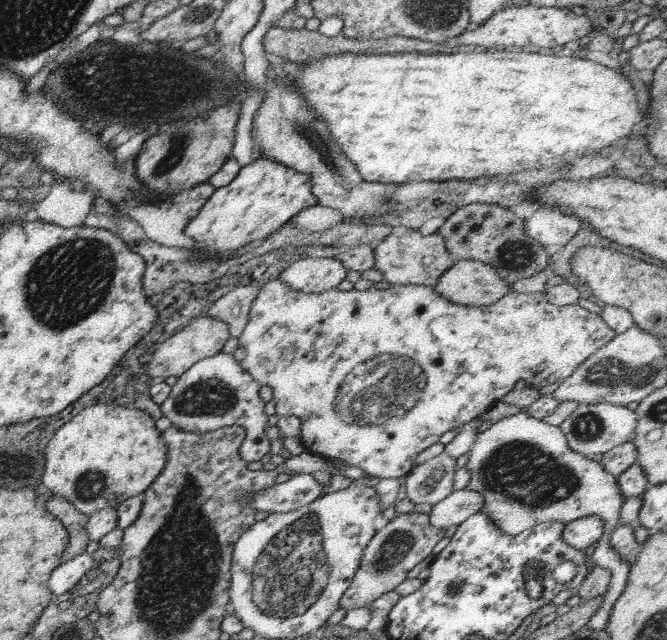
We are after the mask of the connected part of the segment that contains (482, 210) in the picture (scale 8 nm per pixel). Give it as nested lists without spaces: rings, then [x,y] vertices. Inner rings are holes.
[[[470,204],[456,210],[454,214],[446,219],[446,222],[439,229],[438,234],[444,238],[446,248],[455,259],[476,260],[489,264],[499,271],[505,281],[510,285],[516,280],[531,278],[540,272],[547,272],[550,268],[552,255],[548,255],[546,248],[524,234],[524,219],[516,216],[510,209],[492,204]]]

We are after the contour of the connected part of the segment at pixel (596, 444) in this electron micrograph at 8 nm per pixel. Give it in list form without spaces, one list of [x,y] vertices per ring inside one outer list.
[[[592,403],[578,406],[559,427],[567,438],[570,450],[592,459],[596,454],[606,454],[612,448],[631,441],[635,436],[638,419],[636,412],[625,406]]]

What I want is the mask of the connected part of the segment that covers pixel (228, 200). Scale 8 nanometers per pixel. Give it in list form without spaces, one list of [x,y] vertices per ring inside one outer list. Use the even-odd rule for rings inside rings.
[[[260,157],[243,166],[228,186],[215,190],[208,197],[208,202],[188,221],[185,234],[196,244],[204,244],[197,256],[224,256],[226,252],[238,252],[252,242],[264,241],[299,212],[318,204],[312,194],[308,174],[296,172],[276,160]]]

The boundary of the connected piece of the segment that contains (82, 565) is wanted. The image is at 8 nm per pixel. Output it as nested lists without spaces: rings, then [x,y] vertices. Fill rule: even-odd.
[[[82,553],[72,560],[63,562],[50,574],[48,588],[54,597],[66,594],[78,586],[78,582],[84,578],[86,572],[90,572],[94,566],[94,560],[88,553]]]

